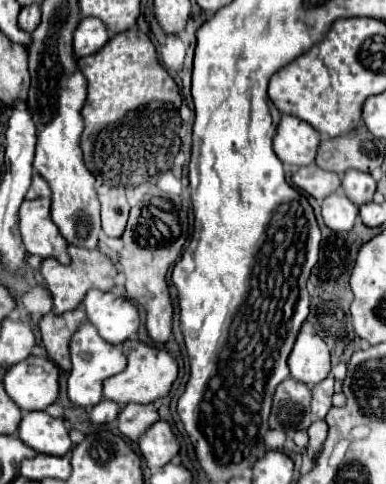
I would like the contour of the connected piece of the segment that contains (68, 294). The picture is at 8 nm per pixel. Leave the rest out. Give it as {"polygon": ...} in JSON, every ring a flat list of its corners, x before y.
{"polygon":[[70,246,68,254,72,258,72,262,68,266,60,264,54,258,46,258,42,262,42,276,46,280,46,286,52,294,52,298,54,298,54,312,56,314,64,314,64,312,78,308,90,288,98,288,98,290,112,290,114,288,116,266,112,264,112,260,106,254,102,254,100,250,88,250,88,248,78,248,78,246]]}

